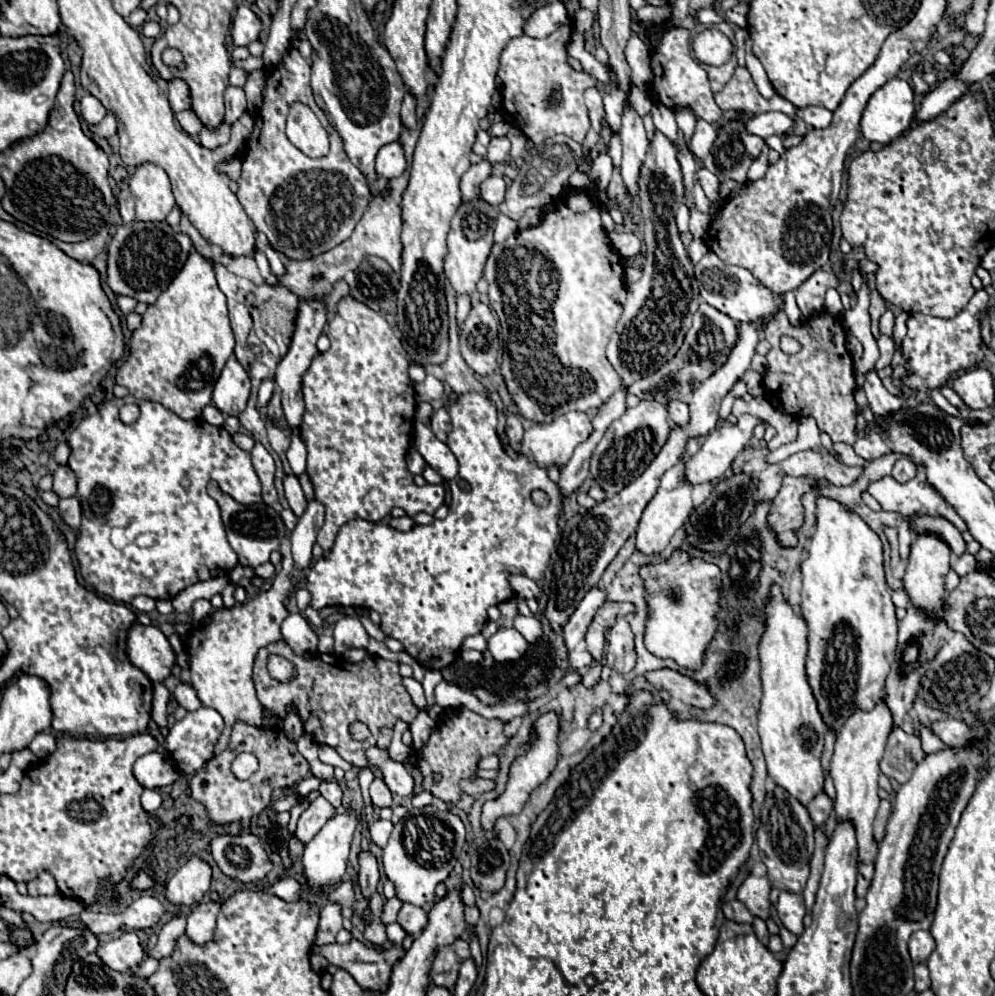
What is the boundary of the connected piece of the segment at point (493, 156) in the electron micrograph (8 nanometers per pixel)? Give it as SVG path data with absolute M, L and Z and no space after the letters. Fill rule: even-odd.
M492 137L486 159L492 165L496 165L496 163L506 163L508 157L510 157L510 139L508 137Z

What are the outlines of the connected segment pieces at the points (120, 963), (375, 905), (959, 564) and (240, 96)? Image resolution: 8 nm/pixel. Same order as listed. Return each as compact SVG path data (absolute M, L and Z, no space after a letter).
M122 933L118 939L112 939L108 943L98 945L96 955L114 971L128 971L136 967L142 957L144 949L140 945L140 939L136 933Z
M376 891L370 897L370 923L366 925L366 931L364 931L366 941L374 945L382 945L386 941L386 925L382 923L382 907L384 907L384 897Z
M964 553L962 557L958 557L956 561L954 561L954 565L952 565L952 569L960 575L960 577L964 577L966 573L970 573L970 571L974 571L978 565L976 565L976 559L970 555L970 553Z
M228 87L224 97L226 97L226 115L224 115L224 121L232 125L246 111L246 95L244 95L244 91L240 87Z

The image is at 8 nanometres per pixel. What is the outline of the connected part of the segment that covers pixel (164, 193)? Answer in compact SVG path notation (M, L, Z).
M140 165L130 177L130 191L140 221L164 221L176 205L168 173L156 165Z

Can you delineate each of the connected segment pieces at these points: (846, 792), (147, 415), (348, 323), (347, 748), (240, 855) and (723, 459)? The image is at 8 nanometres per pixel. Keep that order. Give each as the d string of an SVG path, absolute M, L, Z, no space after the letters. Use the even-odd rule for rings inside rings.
M880 699L870 711L856 707L838 733L834 757L830 763L830 775L832 775L834 787L836 787L836 799L834 799L836 817L850 819L854 823L860 863L874 861L874 857L878 855L878 845L872 837L872 821L876 817L876 809L880 803L880 797L878 797L880 767L878 767L878 763L882 759L886 737L890 735L892 723L894 723L894 719L892 719L892 711L886 705L886 699Z
M128 395L124 399L112 399L98 413L84 417L82 423L72 431L68 443L72 449L68 465L78 475L76 497L82 505L82 525L76 541L76 557L82 577L98 593L104 593L118 603L130 603L136 595L148 595L152 599L174 599L186 587L212 577L228 575L234 569L238 555L226 539L224 525L220 525L220 507L206 493L206 485L208 481L220 481L224 493L240 503L250 505L260 501L260 481L252 467L250 453L242 451L224 427L214 427L202 419L186 421L160 403ZM124 403L136 403L140 407L140 417L132 425L124 425L118 419L118 409ZM182 477L188 477L192 481L192 491L186 493L180 487ZM106 507L112 507L108 529ZM144 513L148 513L150 519L148 533L150 537L154 537L152 543L146 547L140 547L138 543L132 543L124 549L114 547L110 541L112 529L126 529Z
M344 297L340 303L338 303L338 313L328 321L326 325L326 337L330 339L330 349L322 355L316 355L312 359L312 365L308 367L308 371L304 373L302 377L302 393L304 393L304 403L306 403L306 411L304 411L304 419L302 419L302 441L306 443L306 449L308 449L308 465L306 465L306 471L314 483L314 495L320 503L324 503L326 507L326 523L324 527L320 529L318 533L318 545L324 549L324 551L330 551L334 541L336 541L336 535L340 531L340 527L352 519L366 519L366 521L380 521L384 519L386 515L390 515L390 511L394 507L402 507L406 511L408 517L414 517L416 513L424 511L424 513L434 513L442 503L444 503L444 493L434 493L438 491L438 487L418 487L414 483L414 475L406 469L406 453L410 449L410 437L412 437L412 425L414 425L414 413L416 413L416 397L414 397L414 385L408 377L408 357L406 357L406 351L400 343L400 339L394 335L392 327L388 325L388 321L372 311L370 307L354 301L352 297Z
M274 643L262 647L256 655L254 663L254 685L260 703L264 709L272 711L272 715L284 719L286 705L296 703L298 713L302 717L304 729L314 735L318 743L326 743L334 747L342 759L352 763L354 767L366 767L364 749L376 745L378 731L382 727L392 727L398 719L412 723L418 713L418 707L412 703L410 695L402 687L402 677L398 673L398 663L386 661L380 657L370 657L364 663L348 663L344 657L338 655L318 655L314 659L302 659L292 653L286 643ZM270 655L280 655L294 665L294 677L288 683L280 683L270 677L266 665ZM352 723L364 723L370 727L370 737L366 741L354 741L350 735Z
M254 833L248 835L216 835L210 843L212 857L224 875L254 883L268 875L272 863L264 851L260 839Z
M744 413L734 425L728 423L708 433L700 451L686 463L686 479L692 485L720 479L728 471L736 455L750 443L758 423L758 417Z

